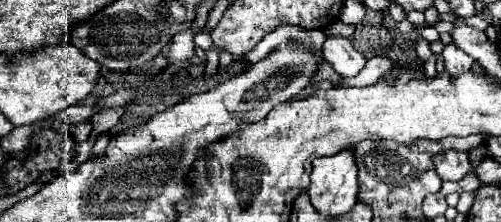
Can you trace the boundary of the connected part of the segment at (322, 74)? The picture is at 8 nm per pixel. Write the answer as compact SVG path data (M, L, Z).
M322 60L322 62L318 64L318 70L316 70L314 78L312 78L312 84L320 82L320 80L330 80L330 82L336 86L336 82L340 80L340 74L336 74L336 70L330 66L330 62Z

